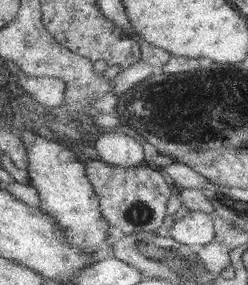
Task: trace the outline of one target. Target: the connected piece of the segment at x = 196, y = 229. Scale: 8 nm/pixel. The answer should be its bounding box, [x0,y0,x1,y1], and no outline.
[169,212,216,245]

